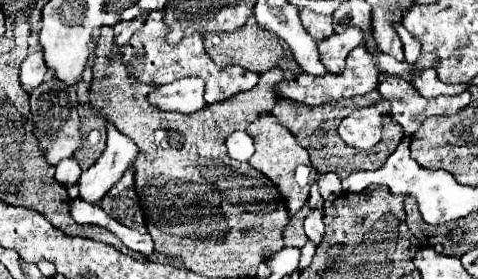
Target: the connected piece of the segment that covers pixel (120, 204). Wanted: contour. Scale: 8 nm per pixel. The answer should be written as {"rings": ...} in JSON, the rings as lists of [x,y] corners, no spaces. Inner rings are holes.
{"rings":[[[127,168],[121,180],[101,200],[101,208],[119,224],[125,224],[127,228],[133,228],[137,232],[147,232],[145,222],[143,222],[143,210],[135,194],[133,178],[135,178],[133,168]]]}

